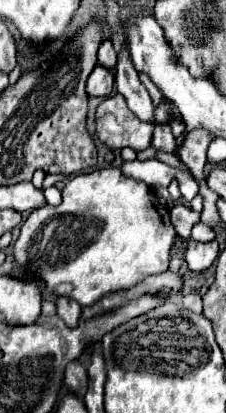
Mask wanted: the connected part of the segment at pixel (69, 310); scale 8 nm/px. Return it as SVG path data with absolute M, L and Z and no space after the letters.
M56 299L56 307L58 307L58 317L68 325L68 327L76 327L80 317L82 317L82 307L72 301L72 299Z

